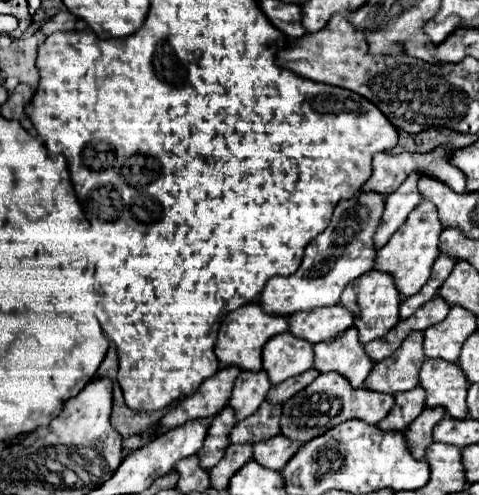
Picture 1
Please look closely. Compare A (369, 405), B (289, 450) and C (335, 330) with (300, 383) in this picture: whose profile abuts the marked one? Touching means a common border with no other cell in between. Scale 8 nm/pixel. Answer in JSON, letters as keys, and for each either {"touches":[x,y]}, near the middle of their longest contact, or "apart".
{"A":{"touches":[300,391]},"B":"apart","C":"apart"}

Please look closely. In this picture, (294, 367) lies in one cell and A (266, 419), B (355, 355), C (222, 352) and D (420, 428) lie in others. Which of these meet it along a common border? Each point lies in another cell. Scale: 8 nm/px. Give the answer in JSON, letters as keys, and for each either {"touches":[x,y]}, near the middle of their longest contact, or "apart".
{"A":"apart","B":{"touches":[313,355]},"C":{"touches":[265,344]},"D":"apart"}

